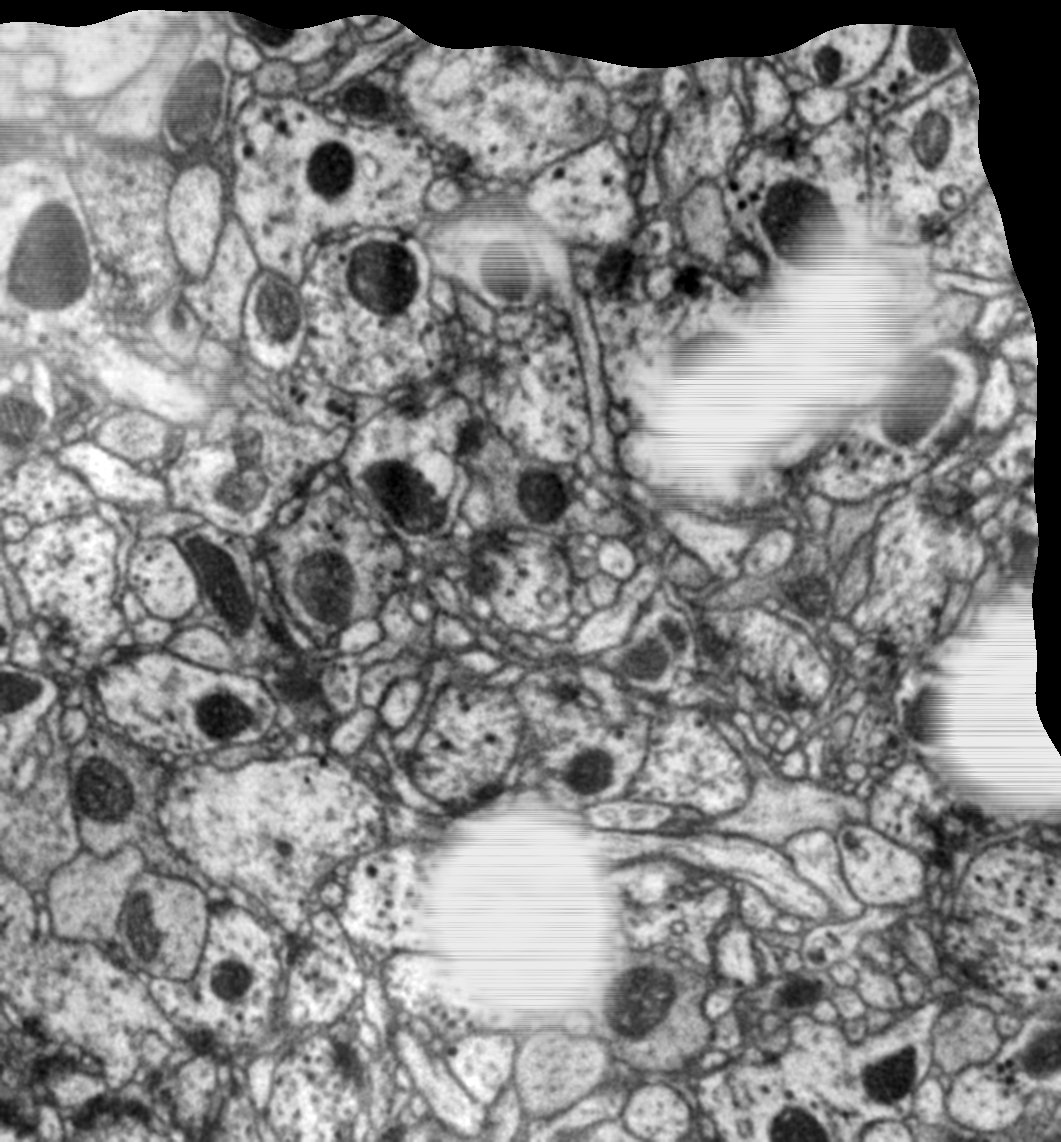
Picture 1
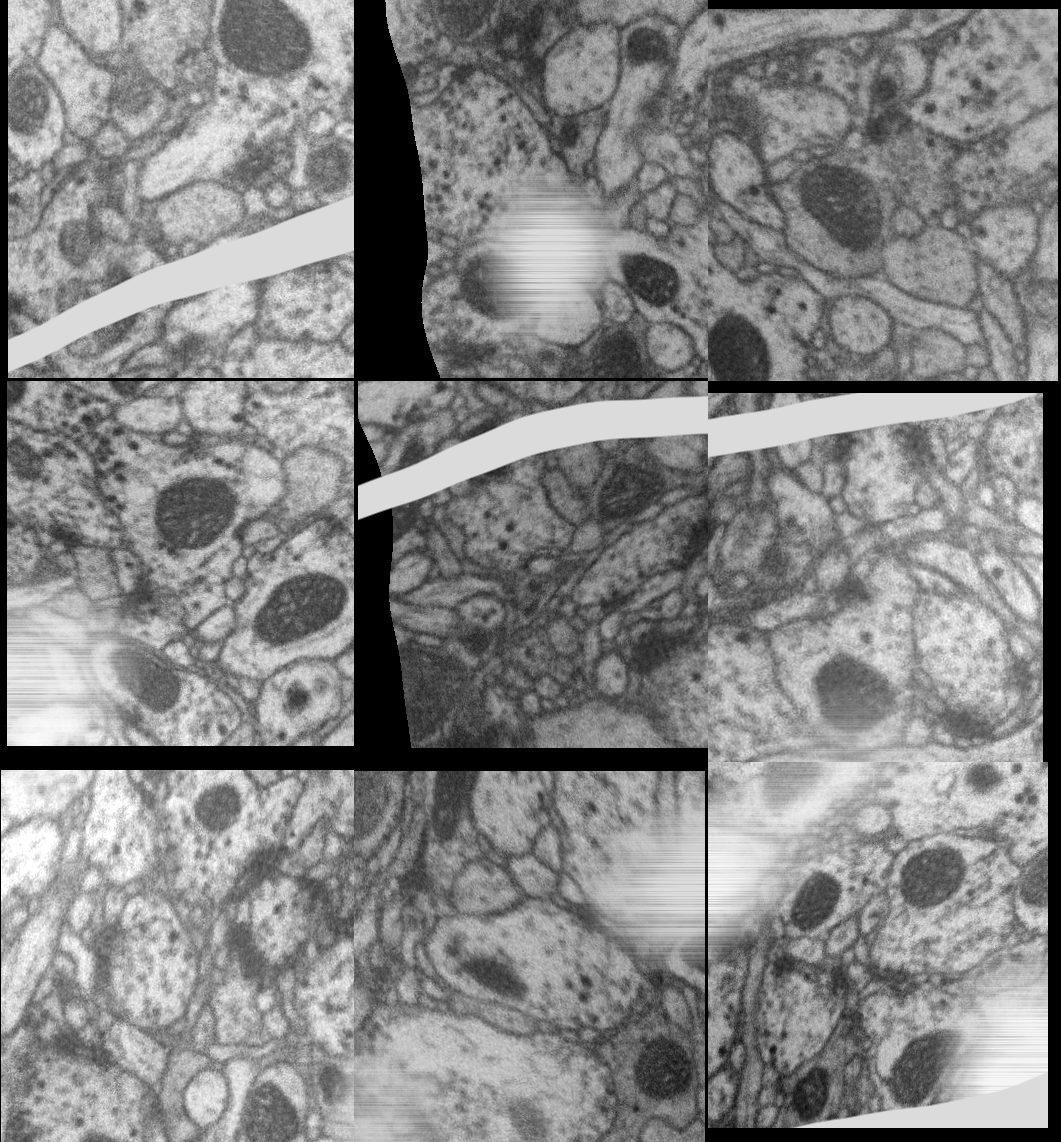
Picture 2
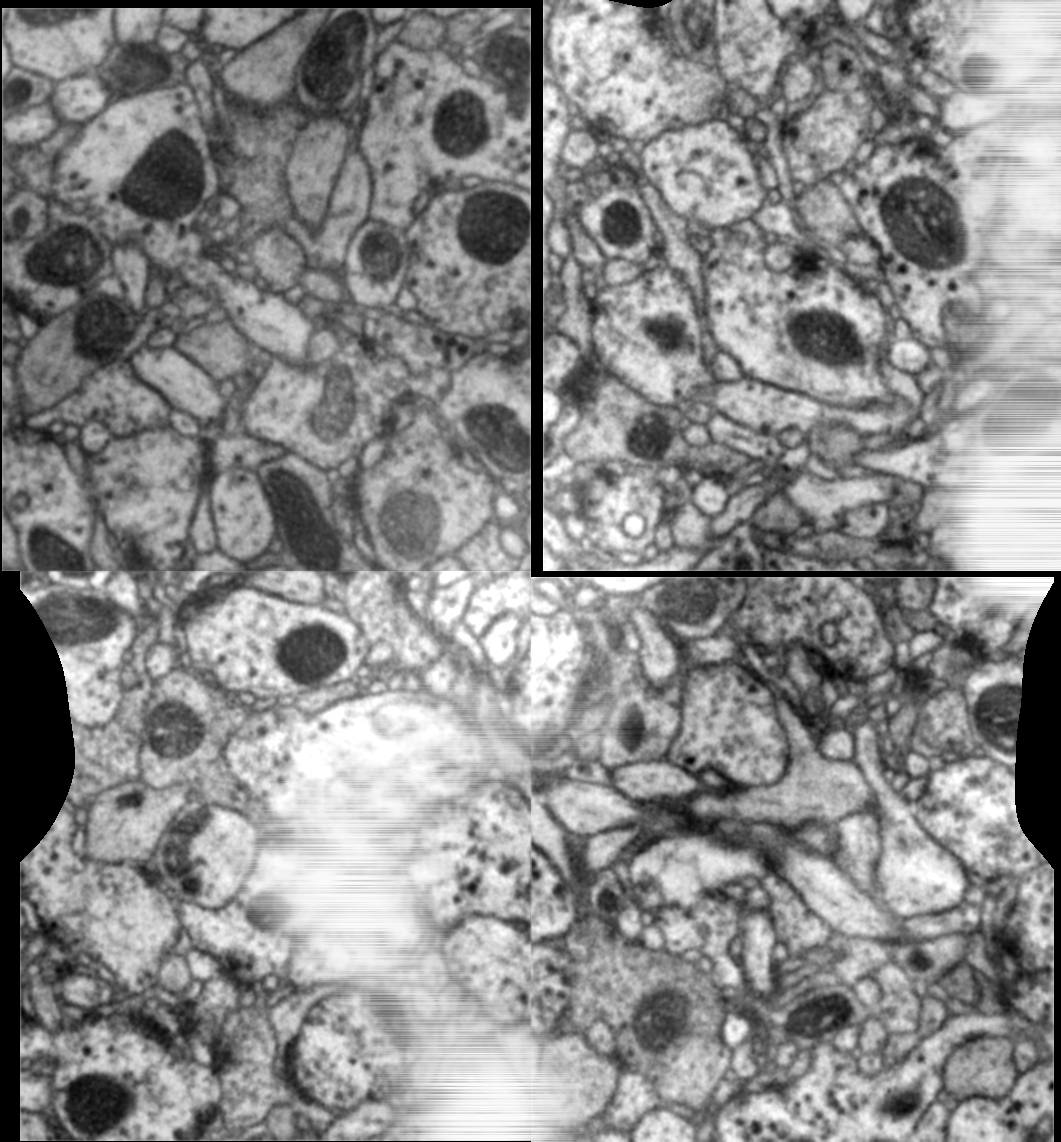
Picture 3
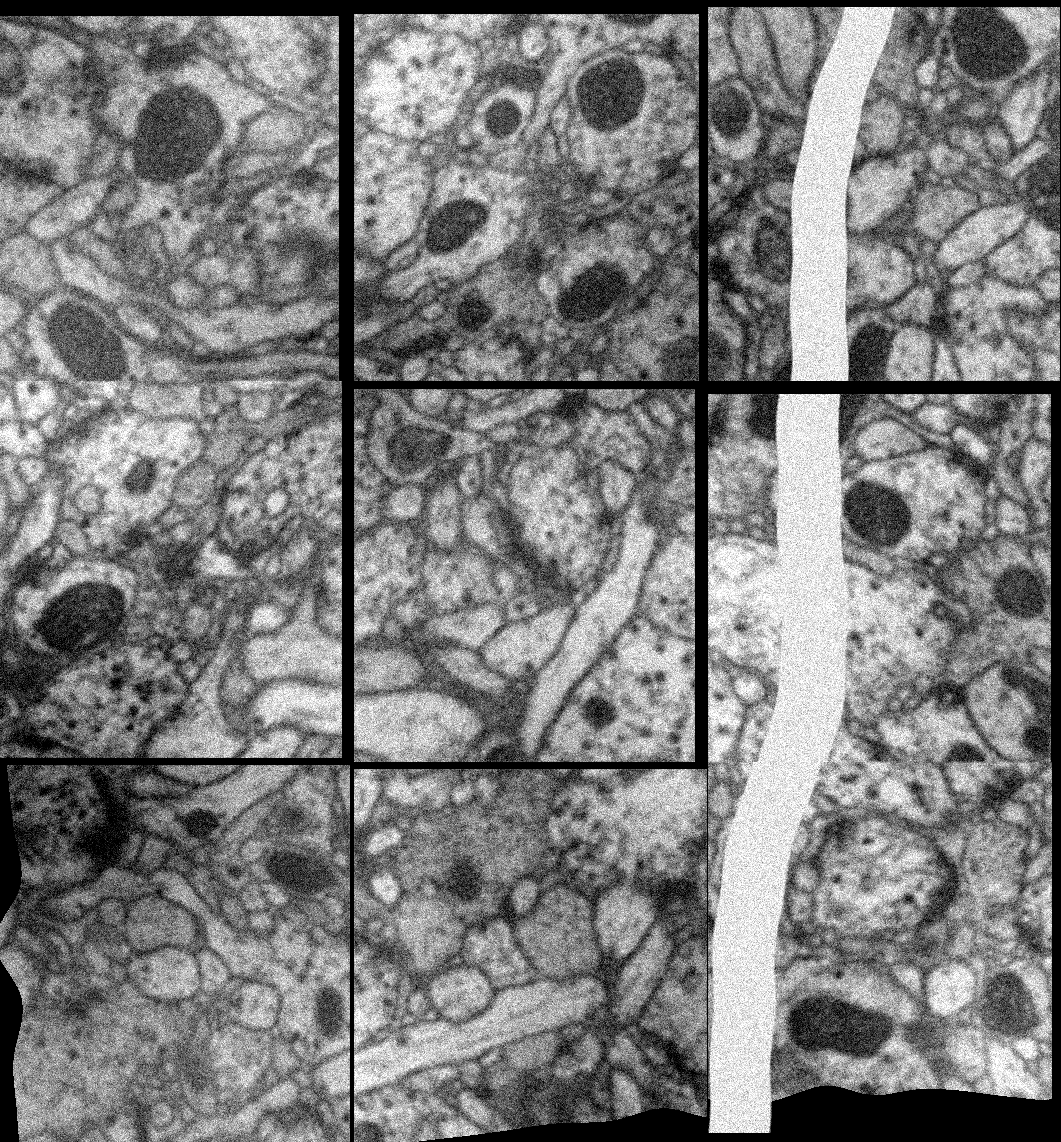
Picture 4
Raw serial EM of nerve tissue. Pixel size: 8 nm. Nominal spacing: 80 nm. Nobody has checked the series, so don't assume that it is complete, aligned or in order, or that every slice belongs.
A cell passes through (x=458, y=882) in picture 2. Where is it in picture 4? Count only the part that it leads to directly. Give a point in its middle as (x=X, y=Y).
(x=884, y=437)

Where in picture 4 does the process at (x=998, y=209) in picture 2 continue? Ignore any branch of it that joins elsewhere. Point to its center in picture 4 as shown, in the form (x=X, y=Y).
(x=625, y=915)

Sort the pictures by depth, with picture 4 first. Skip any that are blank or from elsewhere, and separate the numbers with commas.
4, 3, 1, 2

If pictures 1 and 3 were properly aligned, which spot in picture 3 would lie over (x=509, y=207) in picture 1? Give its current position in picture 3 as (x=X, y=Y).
(x=632, y=167)

